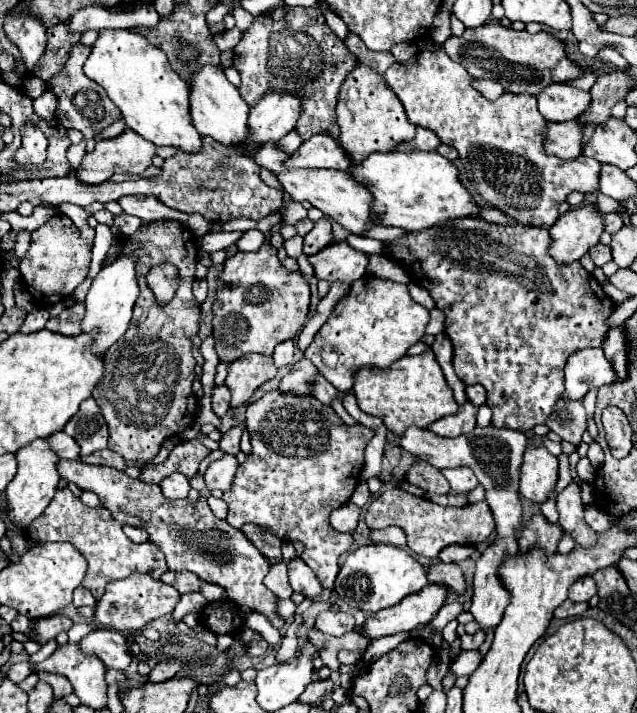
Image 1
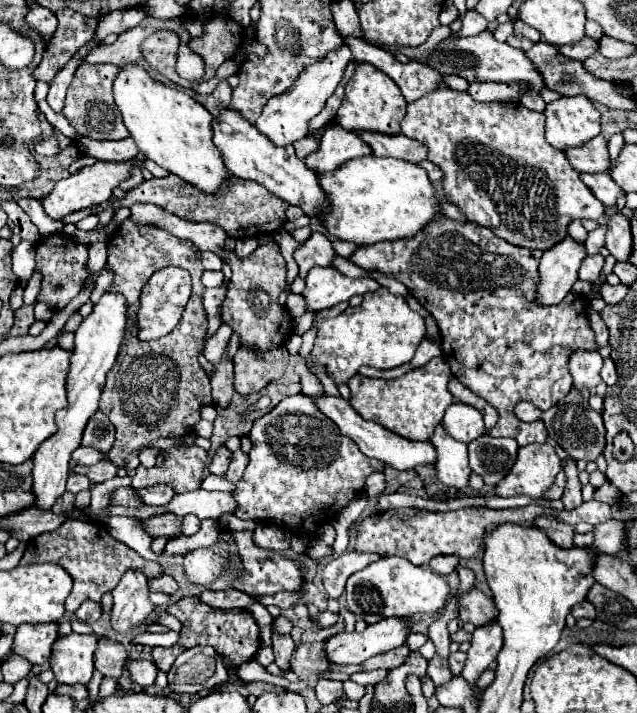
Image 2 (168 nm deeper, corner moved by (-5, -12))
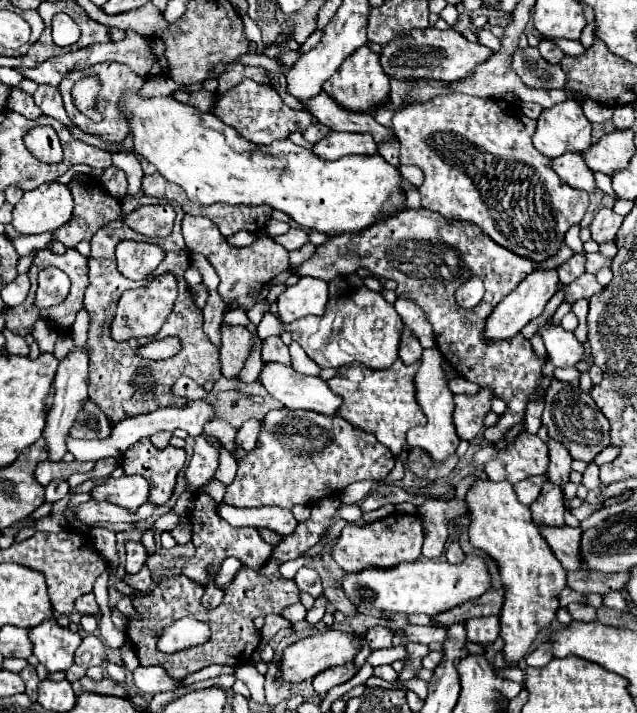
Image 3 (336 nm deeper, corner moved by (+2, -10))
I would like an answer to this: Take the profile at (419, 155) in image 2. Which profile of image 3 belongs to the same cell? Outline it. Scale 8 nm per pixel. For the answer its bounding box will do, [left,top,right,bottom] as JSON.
[303,92,395,144]

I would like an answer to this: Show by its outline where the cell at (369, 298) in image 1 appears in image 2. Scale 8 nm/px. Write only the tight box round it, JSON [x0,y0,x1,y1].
[312,288,426,384]

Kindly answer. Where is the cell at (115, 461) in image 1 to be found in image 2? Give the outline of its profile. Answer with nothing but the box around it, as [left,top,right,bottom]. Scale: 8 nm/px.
[74,460,118,484]

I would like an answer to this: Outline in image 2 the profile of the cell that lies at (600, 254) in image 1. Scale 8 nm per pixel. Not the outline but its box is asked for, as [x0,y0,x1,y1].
[578,254,604,282]

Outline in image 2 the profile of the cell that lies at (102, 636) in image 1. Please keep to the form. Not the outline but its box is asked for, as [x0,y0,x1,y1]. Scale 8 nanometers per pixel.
[126,660,158,688]

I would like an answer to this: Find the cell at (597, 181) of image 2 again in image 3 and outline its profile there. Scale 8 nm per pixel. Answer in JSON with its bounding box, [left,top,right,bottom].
[551,152,597,194]

